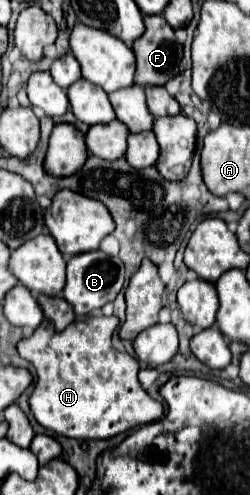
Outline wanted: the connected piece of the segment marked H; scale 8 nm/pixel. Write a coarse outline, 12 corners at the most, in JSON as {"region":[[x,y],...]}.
{"region":[[116,316],[18,342],[30,410],[60,436],[106,440],[158,420]]}

